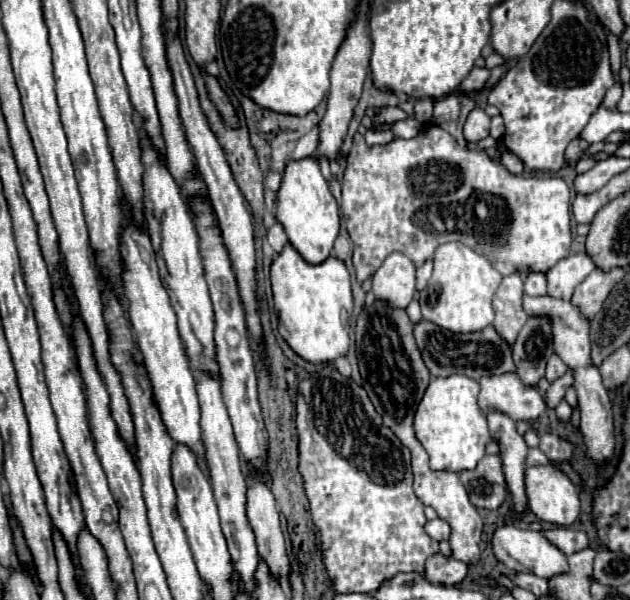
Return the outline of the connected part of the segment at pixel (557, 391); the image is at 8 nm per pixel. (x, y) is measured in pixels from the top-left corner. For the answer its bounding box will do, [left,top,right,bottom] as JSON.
[547,369,573,407]

